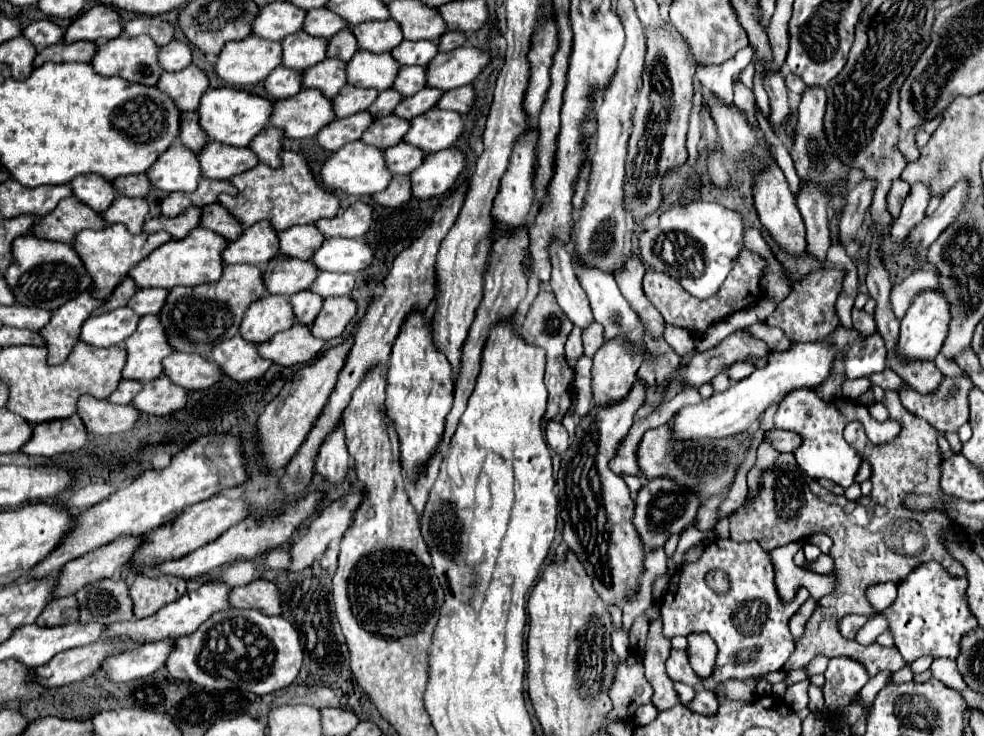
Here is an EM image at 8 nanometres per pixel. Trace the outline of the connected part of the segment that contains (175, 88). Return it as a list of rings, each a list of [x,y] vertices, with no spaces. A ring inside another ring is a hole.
[[[189,64],[179,72],[163,72],[157,86],[163,92],[167,92],[185,112],[185,110],[197,110],[203,92],[209,90],[209,78],[201,68]]]

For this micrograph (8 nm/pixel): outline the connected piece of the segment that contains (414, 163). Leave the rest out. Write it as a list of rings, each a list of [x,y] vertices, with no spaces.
[[[401,142],[387,148],[385,158],[393,174],[411,174],[415,168],[419,168],[419,164],[423,164],[425,152],[421,148],[415,148],[409,142]]]

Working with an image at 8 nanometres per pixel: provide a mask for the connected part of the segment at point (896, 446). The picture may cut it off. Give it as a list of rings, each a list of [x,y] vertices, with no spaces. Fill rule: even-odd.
[[[885,391],[883,404],[888,410],[889,417],[903,424],[901,434],[893,442],[881,446],[871,444],[867,440],[862,424],[858,421],[849,423],[843,432],[845,440],[859,452],[861,458],[873,462],[873,476],[870,479],[873,487],[869,496],[863,496],[855,502],[849,502],[843,496],[835,496],[833,492],[819,486],[817,480],[809,478],[797,466],[793,454],[781,454],[777,464],[765,472],[759,498],[755,498],[749,504],[749,508],[735,510],[735,514],[729,518],[733,540],[737,542],[759,540],[760,546],[765,551],[772,551],[798,540],[802,541],[817,532],[823,532],[833,538],[835,551],[832,551],[830,556],[834,560],[835,592],[823,596],[817,602],[815,611],[805,624],[803,636],[795,642],[795,650],[789,656],[785,670],[805,668],[817,654],[825,654],[829,658],[851,656],[863,662],[871,676],[883,670],[897,672],[899,668],[905,666],[905,660],[896,646],[885,648],[879,646],[877,642],[873,642],[871,646],[863,646],[855,640],[845,640],[839,634],[837,620],[847,614],[873,616],[875,608],[867,604],[865,590],[869,586],[889,580],[899,584],[909,576],[913,568],[917,568],[923,562],[937,560],[951,576],[965,576],[961,564],[953,560],[947,554],[945,546],[941,544],[941,528],[955,526],[955,522],[947,518],[941,510],[911,512],[909,508],[903,506],[903,498],[909,492],[949,500],[949,496],[945,496],[939,488],[939,472],[941,472],[941,452],[937,446],[939,432],[933,426],[927,426],[925,420],[911,416],[911,412],[903,408],[897,392]],[[909,526],[915,526],[925,538],[923,552],[919,554],[905,554],[899,546],[899,538],[901,538],[899,534],[903,534],[903,530]]]

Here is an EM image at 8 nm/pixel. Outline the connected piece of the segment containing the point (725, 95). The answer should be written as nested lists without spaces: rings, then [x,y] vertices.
[[[743,48],[735,58],[721,66],[697,66],[697,80],[703,84],[707,94],[721,98],[723,104],[733,104],[733,76],[739,74],[753,60],[753,48]]]

